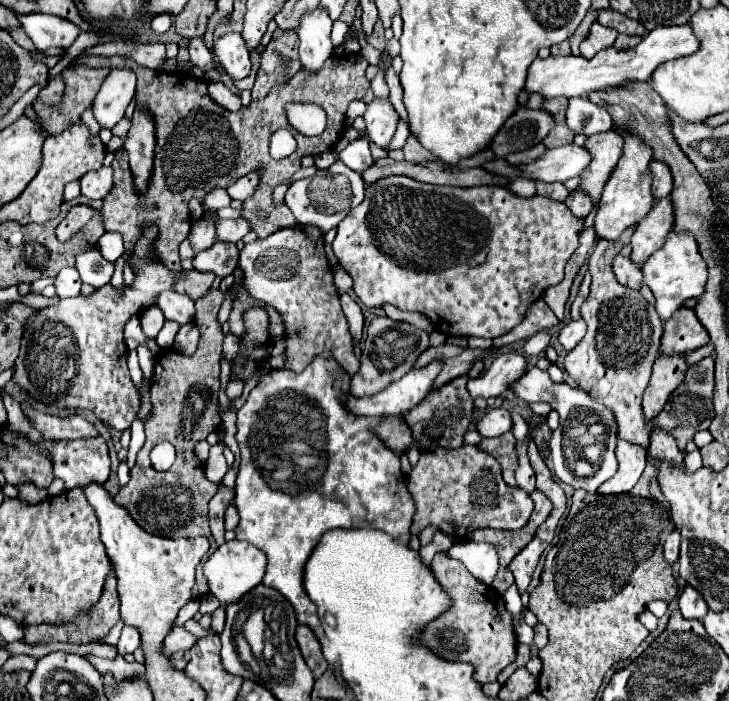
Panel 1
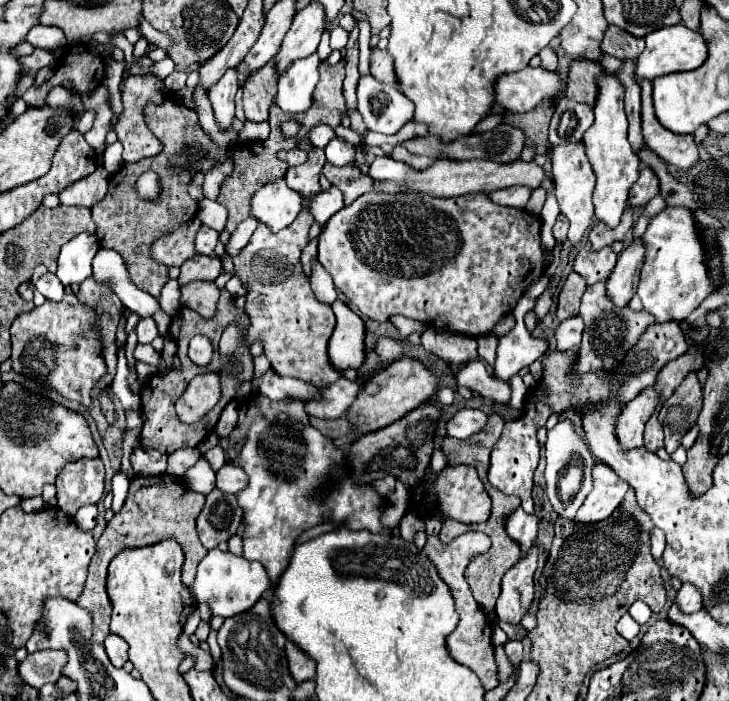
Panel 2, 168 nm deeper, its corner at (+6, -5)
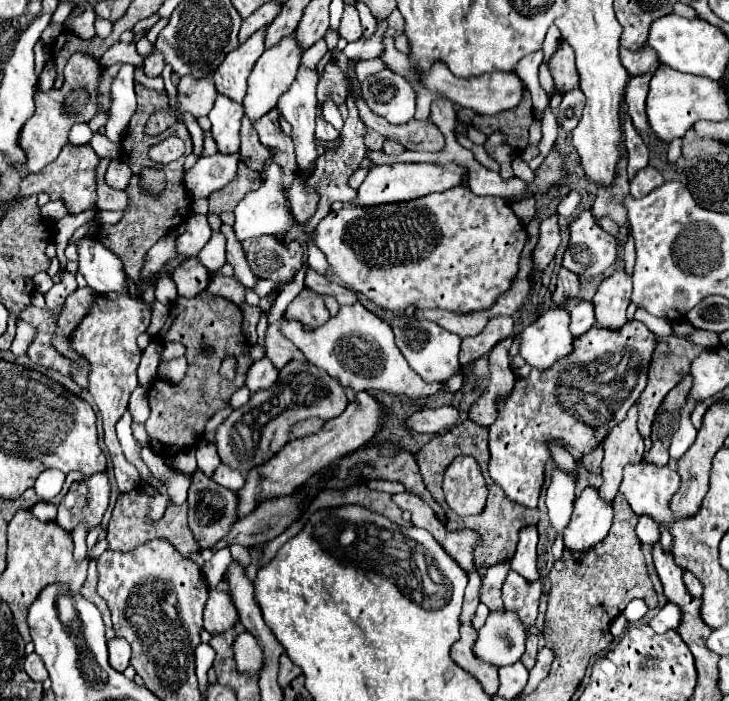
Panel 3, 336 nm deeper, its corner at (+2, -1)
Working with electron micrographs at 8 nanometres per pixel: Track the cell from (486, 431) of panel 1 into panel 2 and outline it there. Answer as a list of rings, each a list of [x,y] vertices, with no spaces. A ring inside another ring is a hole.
[[[461,409],[447,425],[449,437],[457,439],[469,439],[475,433],[481,433],[489,421],[489,415],[479,409]]]

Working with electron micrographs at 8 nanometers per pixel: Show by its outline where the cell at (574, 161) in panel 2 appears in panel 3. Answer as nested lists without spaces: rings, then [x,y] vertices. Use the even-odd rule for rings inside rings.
[[[569,193],[559,205],[557,205],[557,213],[559,215],[563,215],[563,217],[573,217],[573,213],[575,213],[575,209],[579,207],[579,203],[581,203],[581,197],[579,197],[579,193]]]

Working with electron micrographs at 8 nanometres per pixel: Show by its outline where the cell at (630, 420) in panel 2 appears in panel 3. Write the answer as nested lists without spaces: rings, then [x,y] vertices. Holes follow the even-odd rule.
[[[633,405],[627,417],[613,427],[613,431],[603,441],[603,463],[601,477],[603,483],[599,487],[599,497],[605,503],[611,503],[621,485],[623,467],[629,463],[639,463],[645,451],[643,437],[637,431],[637,405]]]

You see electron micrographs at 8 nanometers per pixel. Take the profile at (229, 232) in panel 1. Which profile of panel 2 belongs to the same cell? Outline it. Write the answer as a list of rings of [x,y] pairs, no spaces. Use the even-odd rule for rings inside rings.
[[[201,227],[201,231],[197,233],[197,241],[195,241],[195,249],[197,253],[203,255],[211,255],[215,251],[215,245],[219,243],[219,231],[211,229],[211,227]]]

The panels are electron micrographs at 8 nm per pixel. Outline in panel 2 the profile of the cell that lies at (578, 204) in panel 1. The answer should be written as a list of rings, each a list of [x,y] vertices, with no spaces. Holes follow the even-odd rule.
[[[559,215],[559,217],[557,217],[557,223],[555,223],[555,227],[553,227],[555,239],[567,241],[567,231],[569,231],[569,221],[567,221],[563,215]]]

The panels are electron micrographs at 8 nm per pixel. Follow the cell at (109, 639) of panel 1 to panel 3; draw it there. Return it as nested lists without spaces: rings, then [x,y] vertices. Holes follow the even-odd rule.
[[[31,653],[31,655],[25,657],[25,671],[27,671],[35,681],[45,681],[45,679],[49,677],[43,661],[41,661],[35,653]]]

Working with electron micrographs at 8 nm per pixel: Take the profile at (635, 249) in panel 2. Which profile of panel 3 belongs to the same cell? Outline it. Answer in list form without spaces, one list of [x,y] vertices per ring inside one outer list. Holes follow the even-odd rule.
[[[615,271],[611,277],[607,277],[595,297],[595,321],[603,329],[619,329],[627,323],[625,319],[625,309],[631,303],[631,277],[625,275],[625,271]]]

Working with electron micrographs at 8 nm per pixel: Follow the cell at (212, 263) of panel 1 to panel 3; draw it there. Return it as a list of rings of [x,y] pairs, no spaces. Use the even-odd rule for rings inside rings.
[[[189,257],[185,263],[181,263],[171,279],[175,281],[177,293],[181,297],[195,297],[197,293],[201,293],[207,285],[209,285],[209,277],[207,277],[207,269],[201,265],[201,261],[197,257]]]

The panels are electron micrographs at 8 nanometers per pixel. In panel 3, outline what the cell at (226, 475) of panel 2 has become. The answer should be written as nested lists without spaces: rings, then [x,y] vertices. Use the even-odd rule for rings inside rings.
[[[221,464],[213,473],[212,479],[219,485],[239,491],[245,483],[245,474],[240,471],[235,471],[226,465]]]

